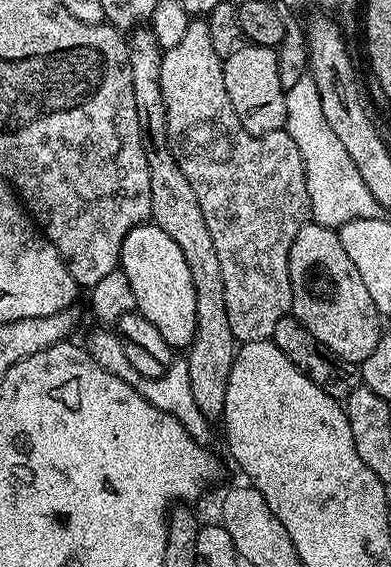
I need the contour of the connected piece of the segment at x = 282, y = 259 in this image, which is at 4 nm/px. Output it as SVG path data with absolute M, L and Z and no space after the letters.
M202 18L191 19L187 32L182 41L176 46L165 49L162 52L160 64L160 91L163 95L164 106L167 110L167 134L169 136L169 152L178 163L179 170L188 178L192 190L196 190L196 198L200 202L200 210L204 214L204 222L212 234L212 243L216 245L216 258L220 258L220 274L224 274L224 302L228 302L228 326L232 330L235 341L247 344L257 340L269 340L276 330L276 322L280 318L291 315L292 306L292 282L288 270L288 254L292 250L292 242L296 242L296 234L311 219L310 199L308 198L308 186L306 185L306 171L304 170L304 158L300 158L300 150L296 142L285 130L253 136L240 126L240 118L236 118L236 110L232 110L232 102L228 102L228 90L224 90L224 70L222 69L223 57L218 56L212 46L207 21Z

